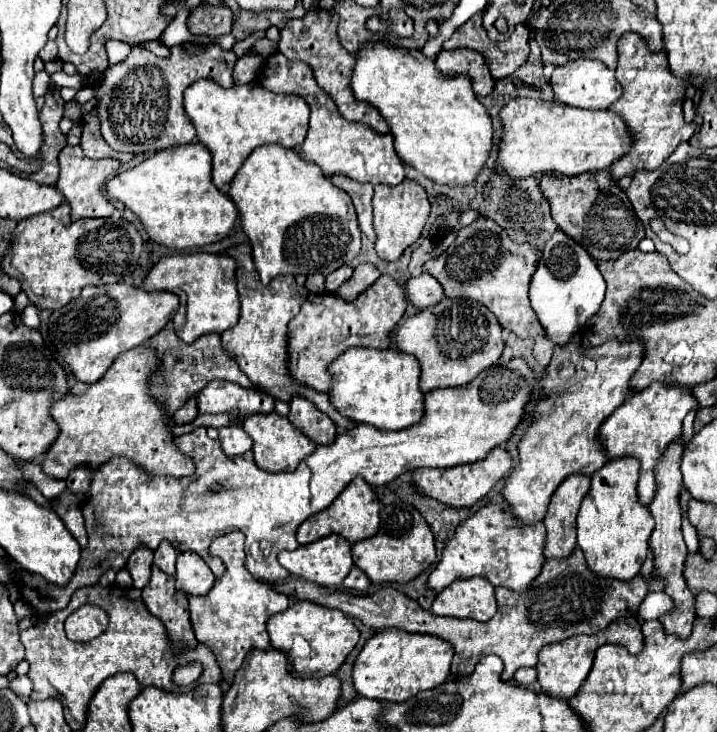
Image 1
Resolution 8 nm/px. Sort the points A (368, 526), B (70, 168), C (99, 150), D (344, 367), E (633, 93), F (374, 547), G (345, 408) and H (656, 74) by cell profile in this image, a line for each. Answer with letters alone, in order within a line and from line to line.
A
B
C
D G
E H
F

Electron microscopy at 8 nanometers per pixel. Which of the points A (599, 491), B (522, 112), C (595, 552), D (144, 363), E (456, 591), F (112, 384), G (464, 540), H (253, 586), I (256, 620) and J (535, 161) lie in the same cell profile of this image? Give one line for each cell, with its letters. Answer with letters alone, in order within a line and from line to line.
A C
B J
D F
E
G
H I

